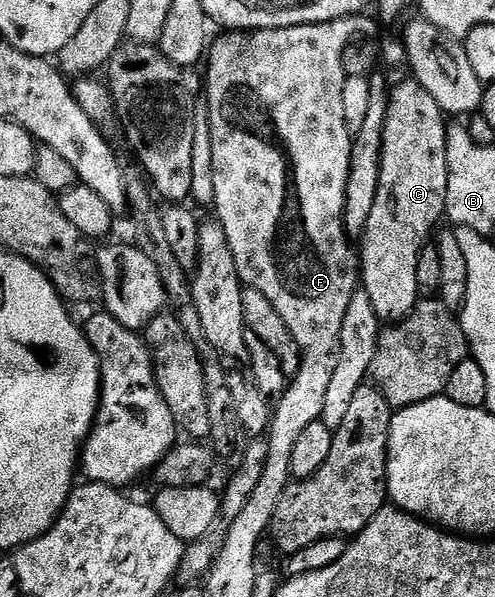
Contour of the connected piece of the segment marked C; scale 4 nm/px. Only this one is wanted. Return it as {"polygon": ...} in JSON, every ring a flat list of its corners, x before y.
{"polygon":[[407,79,402,81,398,86,389,90,390,102,388,103,388,115,384,123,384,143,382,144,382,170,380,171,380,187,376,191,376,204,372,207,372,215,368,215,368,227,360,238,360,285,364,292,368,295,368,299,372,299,372,311,376,311,379,322,393,323,403,321,409,313,414,310,415,305,420,300,420,294,416,287,416,263,418,257,422,253,422,249,431,240,430,228,439,220,443,220,446,212,446,196,448,195,448,159,446,158,446,130,448,128,447,118,442,112,442,108,436,103,436,99,432,99,432,95,428,95,428,91,424,91,424,87,419,81]]}

